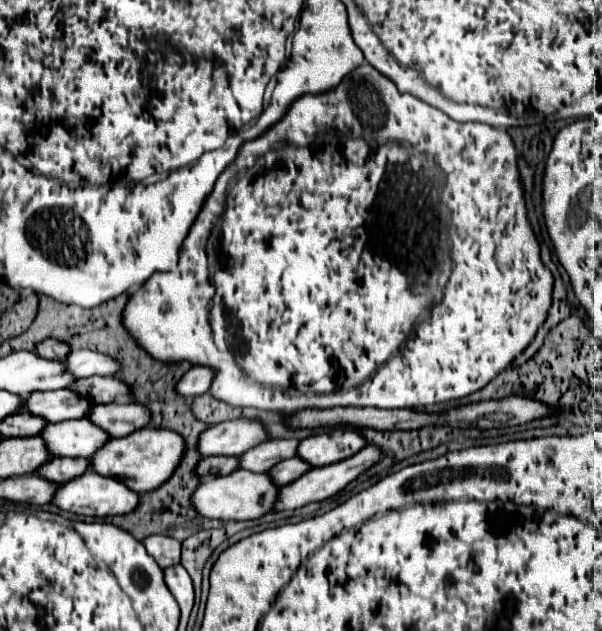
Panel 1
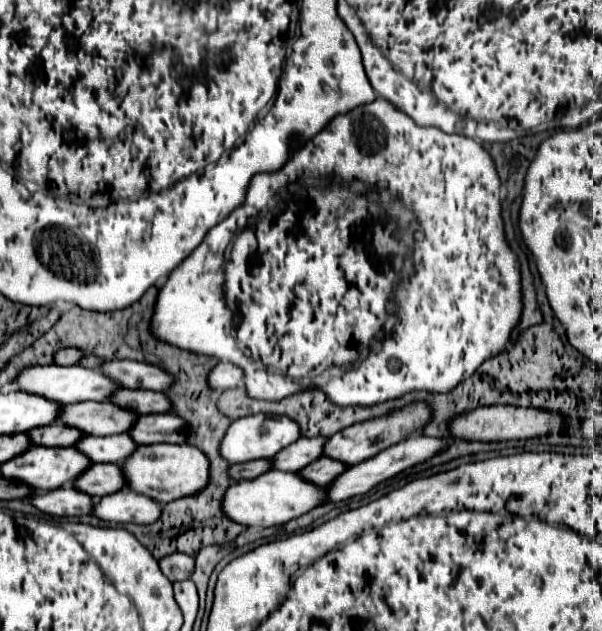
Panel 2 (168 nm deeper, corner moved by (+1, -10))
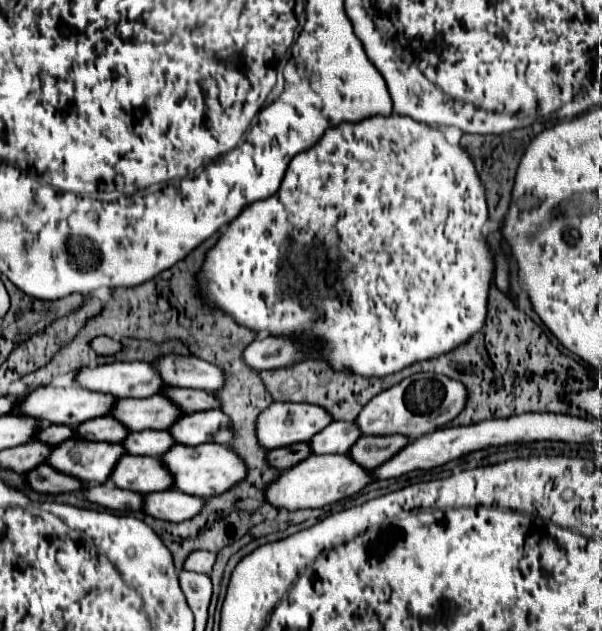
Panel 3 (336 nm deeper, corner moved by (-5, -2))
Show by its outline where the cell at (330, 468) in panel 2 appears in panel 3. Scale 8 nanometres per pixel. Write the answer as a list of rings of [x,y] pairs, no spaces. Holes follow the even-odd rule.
[[[402,434],[396,436],[360,436],[358,442],[352,446],[350,456],[354,462],[358,462],[362,468],[378,468],[380,464],[388,462],[398,450],[408,446],[408,438]]]

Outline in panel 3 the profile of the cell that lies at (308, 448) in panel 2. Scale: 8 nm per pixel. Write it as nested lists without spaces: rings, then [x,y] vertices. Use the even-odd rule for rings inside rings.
[[[332,422],[310,440],[310,446],[314,454],[348,454],[358,438],[360,428],[354,422]]]

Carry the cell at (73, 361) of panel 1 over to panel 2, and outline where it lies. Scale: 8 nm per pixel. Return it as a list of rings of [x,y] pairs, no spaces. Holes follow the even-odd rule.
[[[106,360],[102,364],[102,374],[110,374],[124,388],[142,388],[142,390],[166,390],[172,382],[172,376],[164,370],[134,362],[134,360]]]

